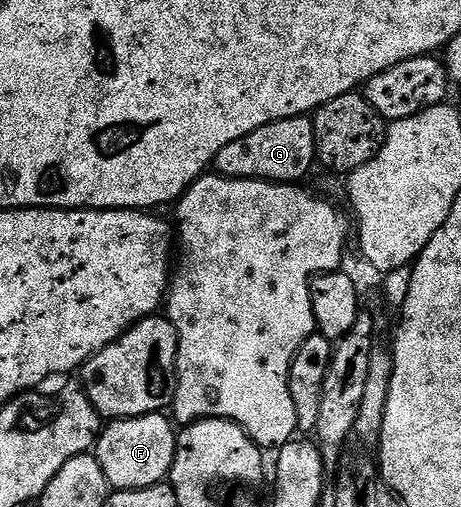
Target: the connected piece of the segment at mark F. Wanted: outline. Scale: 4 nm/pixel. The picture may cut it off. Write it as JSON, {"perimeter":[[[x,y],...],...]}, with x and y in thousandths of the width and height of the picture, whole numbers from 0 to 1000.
{"perimeter":[[[354,815],[236,830],[219,846],[204,882],[204,899],[236,961],[256,968],[306,966],[349,957],[373,931],[384,854],[375,826]]]}

